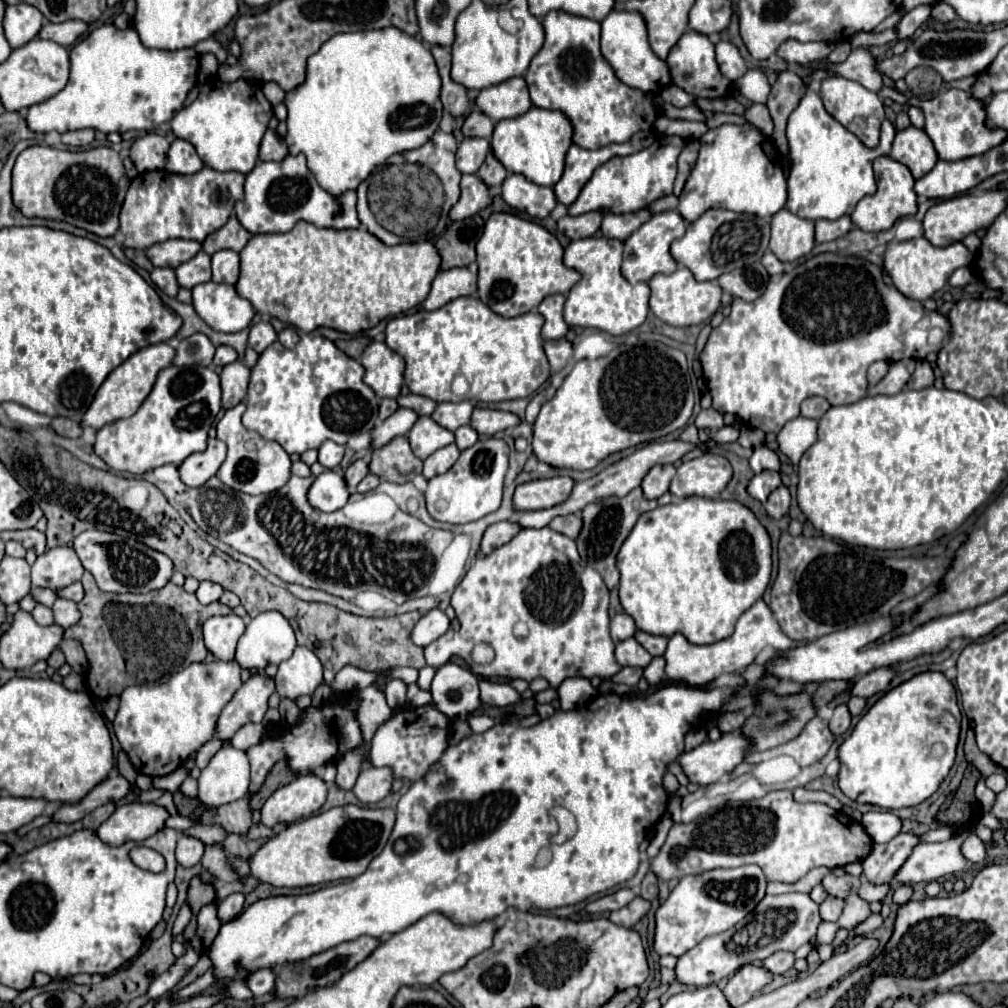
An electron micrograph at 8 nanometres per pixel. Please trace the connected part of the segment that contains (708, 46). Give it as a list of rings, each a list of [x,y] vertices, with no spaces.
[[[686,31],[676,43],[676,47],[672,47],[666,63],[670,67],[672,83],[698,99],[718,99],[718,97],[726,97],[732,91],[732,81],[724,77],[718,69],[718,63],[714,57],[714,45],[706,35],[698,31]]]

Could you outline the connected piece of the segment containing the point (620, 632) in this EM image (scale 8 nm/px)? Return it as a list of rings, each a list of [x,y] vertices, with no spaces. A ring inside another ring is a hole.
[[[616,613],[612,619],[610,619],[610,637],[614,643],[620,643],[628,637],[634,637],[636,633],[636,625],[634,625],[634,619],[626,613]]]

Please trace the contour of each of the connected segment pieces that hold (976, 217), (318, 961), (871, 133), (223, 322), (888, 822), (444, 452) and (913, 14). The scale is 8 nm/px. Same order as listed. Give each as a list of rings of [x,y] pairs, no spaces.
[[[998,189],[986,191],[984,195],[960,195],[960,197],[940,201],[926,211],[926,217],[922,221],[924,237],[936,247],[956,243],[980,227],[986,229],[996,219],[996,215],[1004,211],[1004,207],[1006,207],[1006,191],[998,191]]]
[[[360,937],[360,939],[354,939],[354,941],[346,941],[346,943],[340,943],[328,951],[322,951],[320,955],[314,955],[312,959],[306,959],[306,961],[300,961],[300,963],[288,963],[288,965],[276,965],[274,967],[274,973],[276,973],[276,995],[280,999],[296,999],[296,997],[302,997],[310,987],[318,987],[318,985],[330,985],[334,983],[336,979],[340,979],[342,973],[350,971],[352,967],[356,967],[360,961],[364,961],[376,947],[378,947],[378,939],[372,939],[372,937]]]
[[[834,75],[834,77],[828,77],[822,81],[822,89],[820,89],[820,97],[824,101],[824,107],[826,111],[836,119],[840,121],[848,131],[852,131],[866,147],[876,147],[878,145],[878,137],[880,137],[880,125],[882,121],[886,119],[884,115],[884,105],[882,105],[882,99],[868,91],[866,87],[862,87],[860,83],[856,81],[850,81],[850,79],[844,79],[840,75]]]
[[[202,283],[192,289],[196,313],[216,331],[238,333],[250,325],[256,311],[252,303],[236,293],[234,285]]]
[[[868,811],[862,815],[862,827],[874,843],[886,843],[900,833],[900,819],[890,811]]]
[[[450,443],[438,451],[434,451],[426,461],[424,461],[424,471],[422,475],[426,479],[438,475],[438,473],[446,473],[454,463],[456,459],[460,457],[460,449],[456,447],[456,443]]]
[[[918,5],[918,7],[910,9],[908,13],[904,13],[902,21],[896,27],[896,41],[912,37],[928,21],[928,17],[930,17],[930,7],[928,5]]]

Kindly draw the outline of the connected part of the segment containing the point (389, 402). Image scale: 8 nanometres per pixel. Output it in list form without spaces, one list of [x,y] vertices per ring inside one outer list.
[[[382,399],[382,405],[380,405],[380,421],[388,419],[392,413],[396,413],[400,409],[398,401],[396,399]]]

